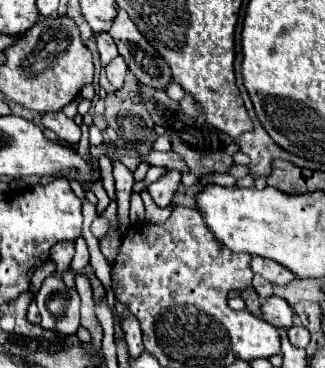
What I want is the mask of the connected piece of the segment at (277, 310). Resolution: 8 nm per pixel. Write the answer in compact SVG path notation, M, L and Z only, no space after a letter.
M272 295L260 303L260 311L262 311L262 319L266 323L270 323L278 329L292 327L292 307L284 299Z

